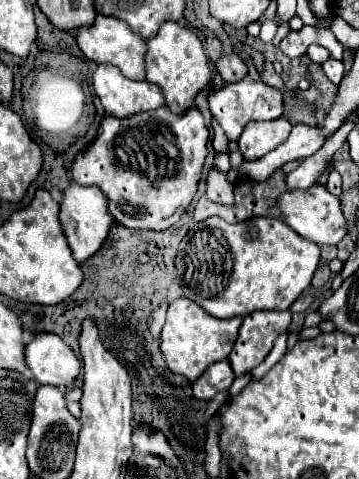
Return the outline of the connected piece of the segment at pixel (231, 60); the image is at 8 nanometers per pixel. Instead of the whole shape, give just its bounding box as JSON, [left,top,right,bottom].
[215,53,247,83]

